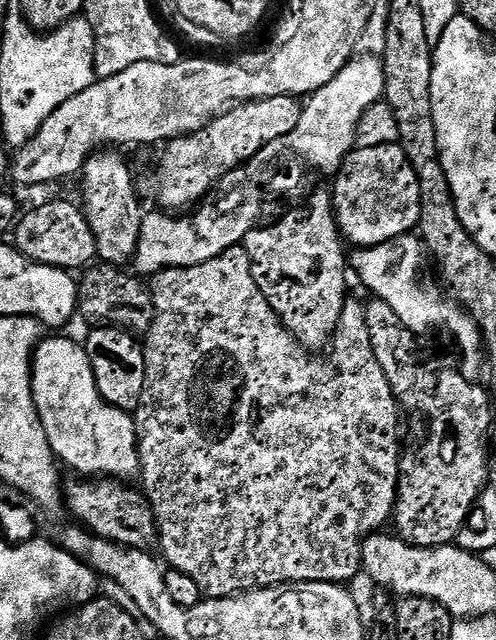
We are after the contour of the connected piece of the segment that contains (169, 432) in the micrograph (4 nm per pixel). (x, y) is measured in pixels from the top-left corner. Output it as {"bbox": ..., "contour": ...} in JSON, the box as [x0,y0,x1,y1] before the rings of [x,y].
{"bbox":[134,245,402,599],"contour":[[[241,245],[226,249],[226,253],[214,257],[210,261],[202,261],[202,265],[194,265],[193,267],[165,267],[163,271],[159,271],[150,283],[150,306],[155,309],[156,315],[152,319],[152,327],[142,339],[144,360],[146,361],[146,381],[144,382],[144,392],[140,398],[140,404],[134,413],[134,422],[136,425],[136,444],[140,454],[140,473],[138,479],[139,482],[144,482],[142,491],[152,507],[152,512],[156,518],[158,547],[159,550],[164,550],[164,555],[162,554],[163,562],[171,570],[186,573],[186,577],[194,577],[194,581],[198,581],[198,589],[210,599],[229,599],[231,595],[243,595],[245,591],[263,591],[266,587],[280,587],[281,585],[291,585],[293,583],[351,584],[351,579],[356,574],[359,576],[362,571],[362,551],[365,539],[369,538],[373,533],[379,532],[376,531],[379,527],[384,527],[387,523],[389,526],[390,520],[393,518],[396,510],[396,491],[400,487],[400,476],[402,474],[402,466],[400,467],[400,415],[402,415],[402,408],[396,402],[386,375],[382,371],[381,366],[378,365],[377,358],[374,357],[374,350],[370,341],[370,330],[367,328],[366,323],[365,304],[363,302],[359,303],[358,300],[352,298],[345,302],[340,324],[336,334],[332,336],[330,344],[332,363],[323,363],[320,357],[317,357],[313,352],[307,351],[284,328],[283,321],[276,316],[274,309],[270,309],[266,297],[262,297],[262,289],[258,289],[258,281],[254,281],[250,257],[246,253],[244,246]]]}

